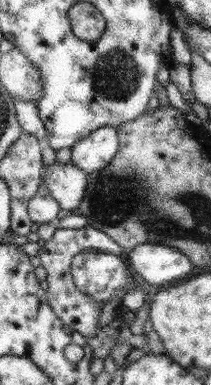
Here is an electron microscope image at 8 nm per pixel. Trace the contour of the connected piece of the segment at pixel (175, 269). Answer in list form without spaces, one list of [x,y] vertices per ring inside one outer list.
[[[145,243],[134,246],[127,254],[131,270],[153,286],[181,280],[191,270],[187,255],[170,246]]]

